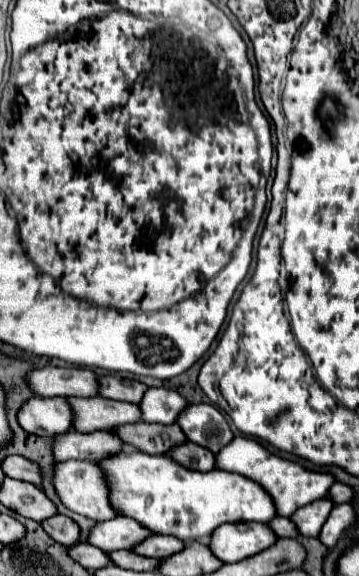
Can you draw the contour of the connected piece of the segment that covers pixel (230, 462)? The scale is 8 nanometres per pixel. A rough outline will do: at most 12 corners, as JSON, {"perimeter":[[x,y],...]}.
{"perimeter":[[236,436],[220,470],[262,484],[278,516],[326,498],[336,478]]}

